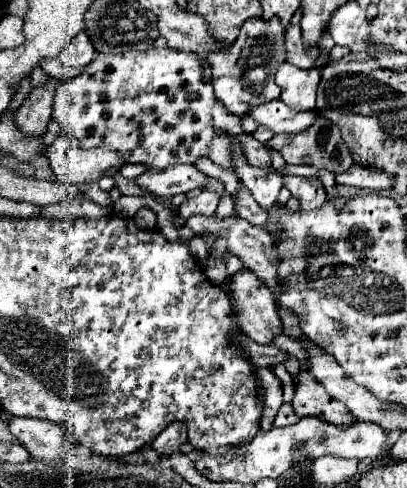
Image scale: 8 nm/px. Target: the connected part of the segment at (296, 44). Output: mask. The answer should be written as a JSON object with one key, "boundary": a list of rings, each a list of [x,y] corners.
{"boundary":[[[288,26],[284,38],[286,38],[286,60],[294,66],[300,66],[300,68],[312,68],[320,50],[308,52],[308,48],[302,44],[300,28],[298,26]]]}

